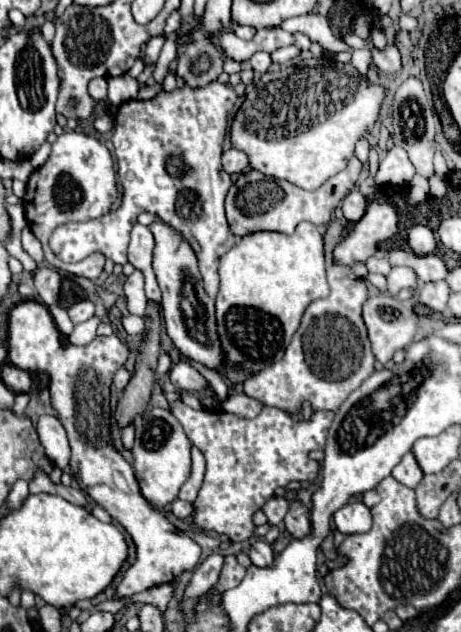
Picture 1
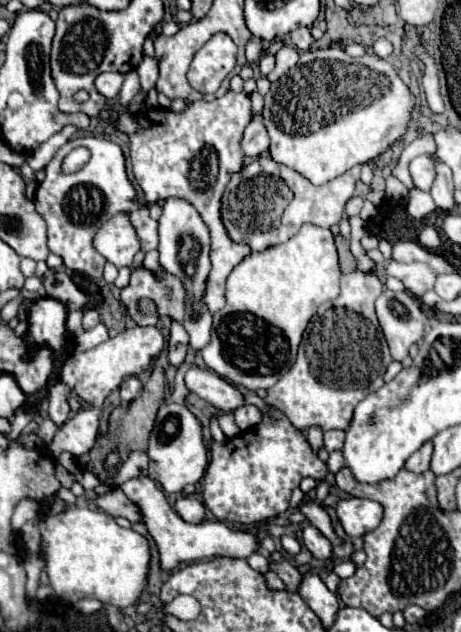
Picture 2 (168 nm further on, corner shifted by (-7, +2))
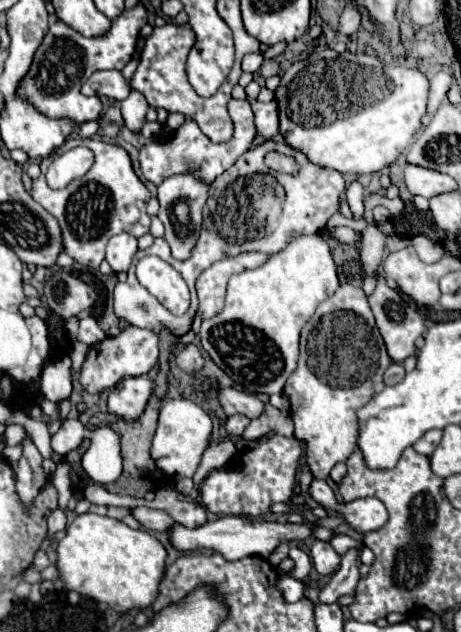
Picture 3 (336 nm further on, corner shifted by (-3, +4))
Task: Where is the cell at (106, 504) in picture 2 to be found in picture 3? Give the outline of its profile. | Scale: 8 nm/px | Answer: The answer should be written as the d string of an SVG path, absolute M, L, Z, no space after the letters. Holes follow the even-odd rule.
M136 507L132 511L132 515L148 531L170 531L176 525L176 521L166 511L156 511L156 509L150 509L150 507Z

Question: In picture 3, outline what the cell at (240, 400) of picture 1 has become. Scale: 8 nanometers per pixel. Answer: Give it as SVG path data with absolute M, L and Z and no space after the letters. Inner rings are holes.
M232 415L232 417L228 417L224 429L226 429L228 437L240 437L244 433L244 429L248 427L248 423L250 423L248 417L244 417L244 415Z

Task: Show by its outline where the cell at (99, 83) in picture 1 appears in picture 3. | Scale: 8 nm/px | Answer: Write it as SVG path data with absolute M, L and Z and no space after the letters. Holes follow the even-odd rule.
M96 71L84 85L82 93L86 95L106 95L110 99L122 101L130 95L130 85L120 71Z

